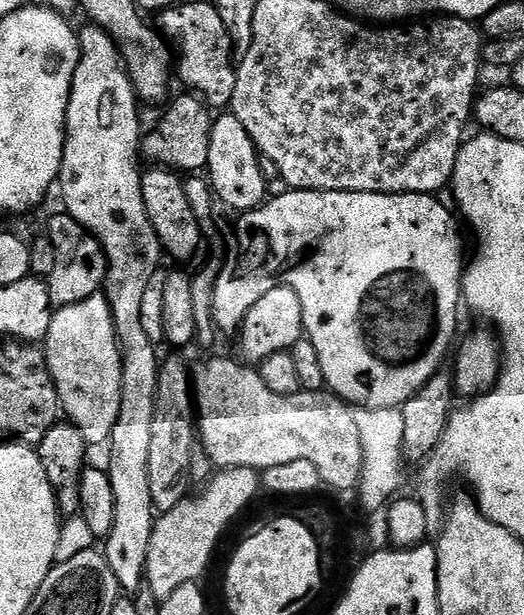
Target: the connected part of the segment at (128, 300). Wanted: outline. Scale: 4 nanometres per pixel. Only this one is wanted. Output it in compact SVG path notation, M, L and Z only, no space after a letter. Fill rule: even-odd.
M92 24L86 25L86 27L86 30L84 31L82 29L79 34L81 55L75 68L71 92L69 93L69 103L67 104L67 116L65 117L65 151L63 152L63 160L61 161L59 190L61 186L61 198L65 201L65 206L63 206L64 213L71 215L75 220L79 220L79 224L83 224L83 228L87 228L93 233L99 240L101 249L105 252L105 285L103 287L103 293L105 299L109 301L111 316L113 317L115 332L117 333L117 345L121 347L121 407L119 408L119 420L115 420L115 428L111 432L107 443L107 449L109 449L107 473L111 480L111 489L115 491L115 528L111 528L109 537L104 539L103 553L107 564L111 564L111 572L115 572L115 580L120 584L122 591L126 595L133 596L141 589L145 580L147 548L151 548L151 532L153 531L153 523L155 521L155 511L153 509L153 501L151 500L151 483L149 483L149 477L147 476L147 459L151 453L151 420L153 419L153 397L155 396L155 388L157 387L159 357L157 358L158 347L151 340L147 340L147 332L143 332L143 288L147 288L147 280L151 280L151 276L158 273L159 267L157 265L160 264L161 258L163 259L163 251L159 236L155 232L155 228L151 222L151 216L147 216L147 204L143 204L143 188L141 187L143 170L142 167L137 167L137 158L139 159L139 151L143 137L141 122L137 119L137 106L139 107L138 96L133 90L129 74L125 70L125 65L121 63L121 54L117 50L116 44L111 40L111 36L106 30L101 30Z

